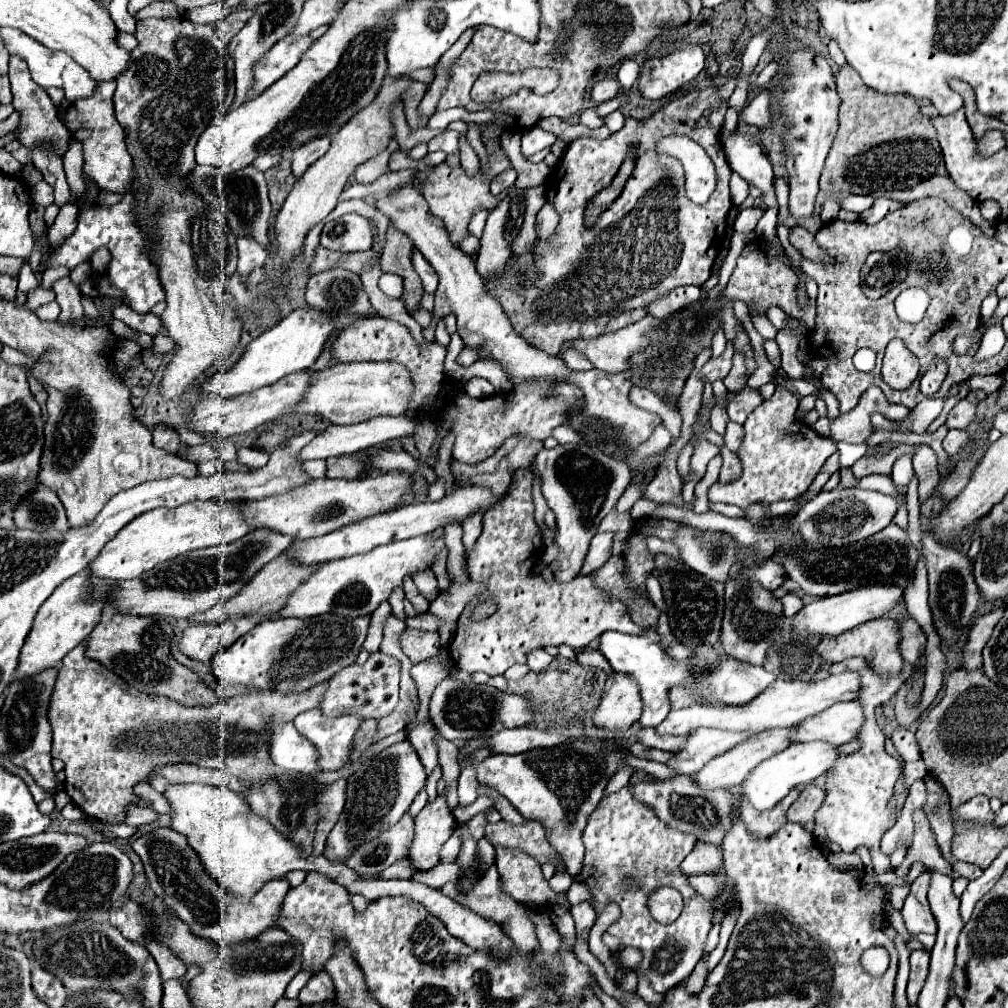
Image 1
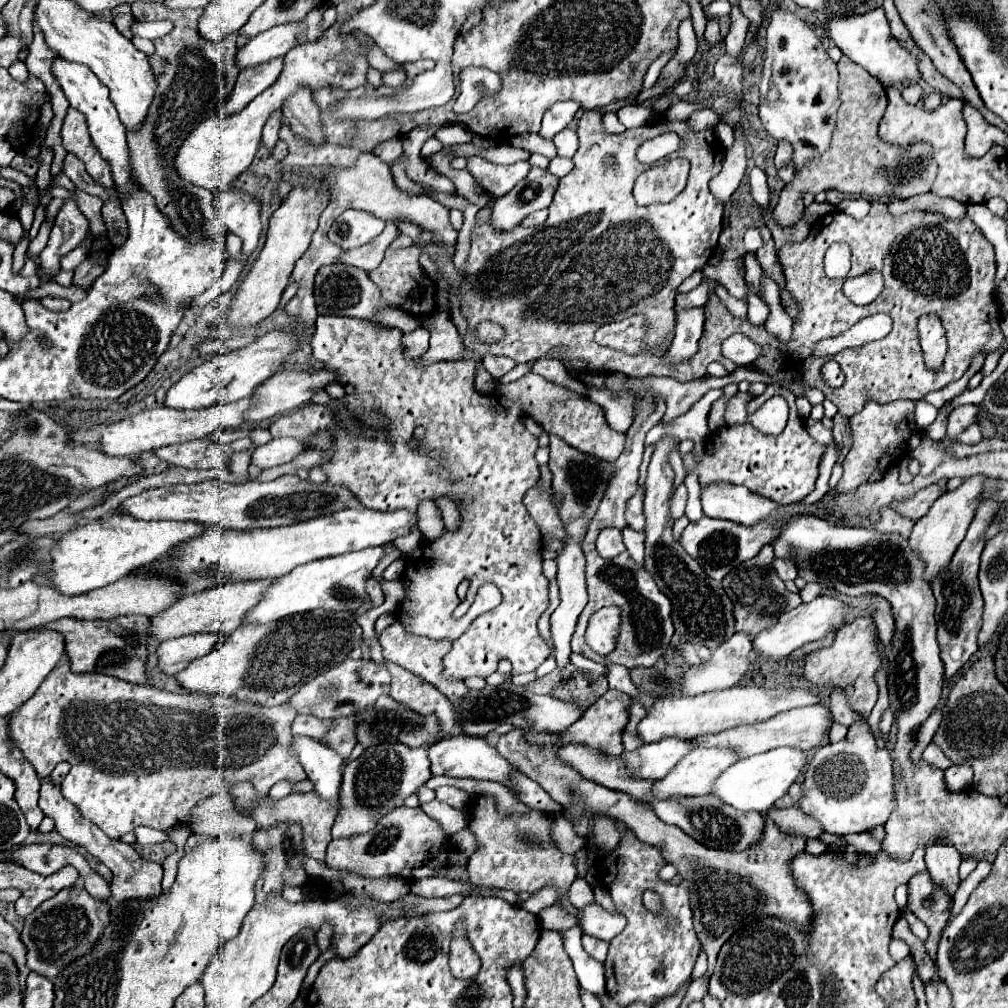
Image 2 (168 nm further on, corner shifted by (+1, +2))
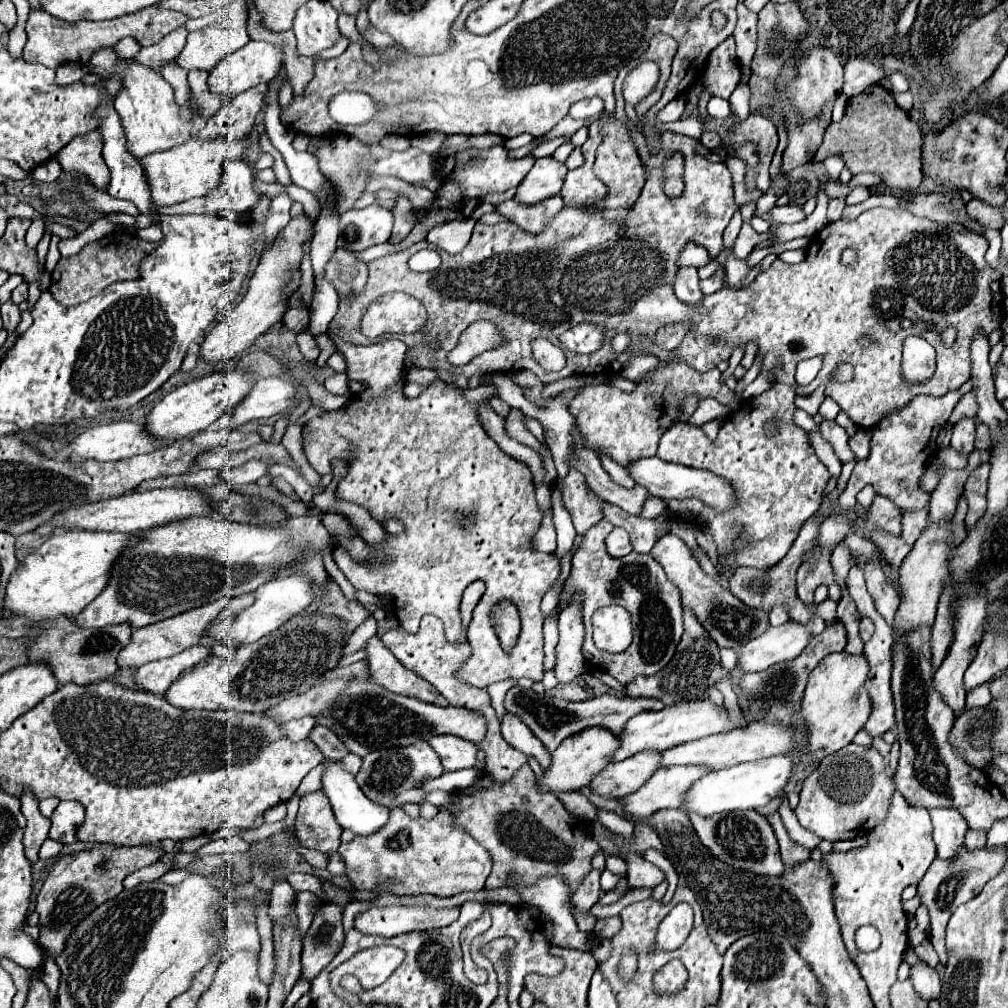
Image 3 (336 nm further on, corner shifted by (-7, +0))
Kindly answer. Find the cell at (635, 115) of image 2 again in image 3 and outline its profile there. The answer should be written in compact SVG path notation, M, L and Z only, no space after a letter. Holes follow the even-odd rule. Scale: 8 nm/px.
M674 98L670 104L666 104L664 110L658 112L658 120L660 122L672 122L672 120L680 120L686 108L686 100L684 98Z

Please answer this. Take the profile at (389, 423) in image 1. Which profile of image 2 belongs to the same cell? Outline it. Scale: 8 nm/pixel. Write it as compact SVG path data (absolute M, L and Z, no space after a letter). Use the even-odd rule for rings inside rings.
M276 438L270 440L264 446L258 446L252 454L252 462L260 468L272 468L272 466L282 466L292 462L298 454L310 450L312 446L306 446L294 438Z

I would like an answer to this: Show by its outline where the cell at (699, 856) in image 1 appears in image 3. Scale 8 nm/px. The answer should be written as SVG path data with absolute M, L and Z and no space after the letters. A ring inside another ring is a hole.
M628 854L626 864L628 864L626 878L630 888L654 888L664 880L664 872L660 872L654 864L646 862L642 856Z

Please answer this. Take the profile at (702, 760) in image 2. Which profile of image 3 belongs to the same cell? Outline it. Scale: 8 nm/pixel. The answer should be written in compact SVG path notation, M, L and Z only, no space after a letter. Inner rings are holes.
M704 766L658 768L642 788L622 798L626 816L648 818L664 808L680 808L682 794L706 772Z

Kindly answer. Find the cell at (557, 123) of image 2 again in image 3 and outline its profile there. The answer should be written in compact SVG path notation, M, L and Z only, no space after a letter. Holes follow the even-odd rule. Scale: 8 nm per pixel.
M586 98L586 100L580 100L576 102L572 108L570 108L570 116L572 118L594 118L594 116L600 116L604 112L604 102L600 98Z

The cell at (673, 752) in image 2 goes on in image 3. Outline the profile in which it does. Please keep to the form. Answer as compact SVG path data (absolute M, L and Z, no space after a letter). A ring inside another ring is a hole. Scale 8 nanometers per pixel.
M640 752L622 762L610 762L588 784L592 794L602 798L622 798L642 786L660 768L660 752Z

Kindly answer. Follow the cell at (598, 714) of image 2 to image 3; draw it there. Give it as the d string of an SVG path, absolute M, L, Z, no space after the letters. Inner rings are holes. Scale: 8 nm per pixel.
M588 728L580 734L574 734L558 746L558 750L552 752L550 766L542 772L542 778L538 780L538 792L572 792L580 790L590 784L594 774L598 774L608 762L610 756L618 748L618 738L614 734L608 734L604 728Z

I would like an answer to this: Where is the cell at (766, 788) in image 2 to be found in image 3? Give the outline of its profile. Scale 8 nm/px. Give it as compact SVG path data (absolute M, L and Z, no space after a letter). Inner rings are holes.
M772 756L708 772L704 778L694 782L690 790L686 790L686 794L682 796L682 810L696 812L700 816L712 816L732 810L752 810L776 798L776 794L784 790L790 774L792 774L792 758L788 756Z

